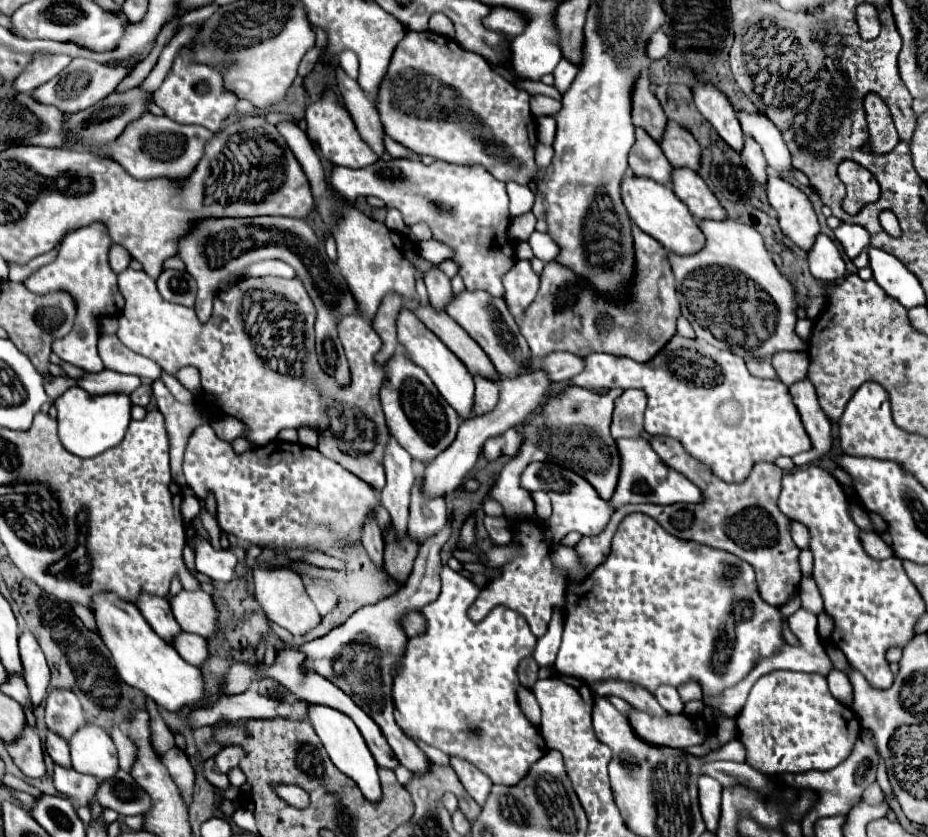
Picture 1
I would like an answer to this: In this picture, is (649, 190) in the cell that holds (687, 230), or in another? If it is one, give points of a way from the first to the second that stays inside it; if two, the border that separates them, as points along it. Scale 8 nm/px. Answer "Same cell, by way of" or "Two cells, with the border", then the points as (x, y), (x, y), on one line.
Same cell, by way of (649, 210)

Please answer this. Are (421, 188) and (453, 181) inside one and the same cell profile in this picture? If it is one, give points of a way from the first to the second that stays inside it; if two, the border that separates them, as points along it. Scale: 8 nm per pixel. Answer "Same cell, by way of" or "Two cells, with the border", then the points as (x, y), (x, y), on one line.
Same cell, by way of (437, 183)

